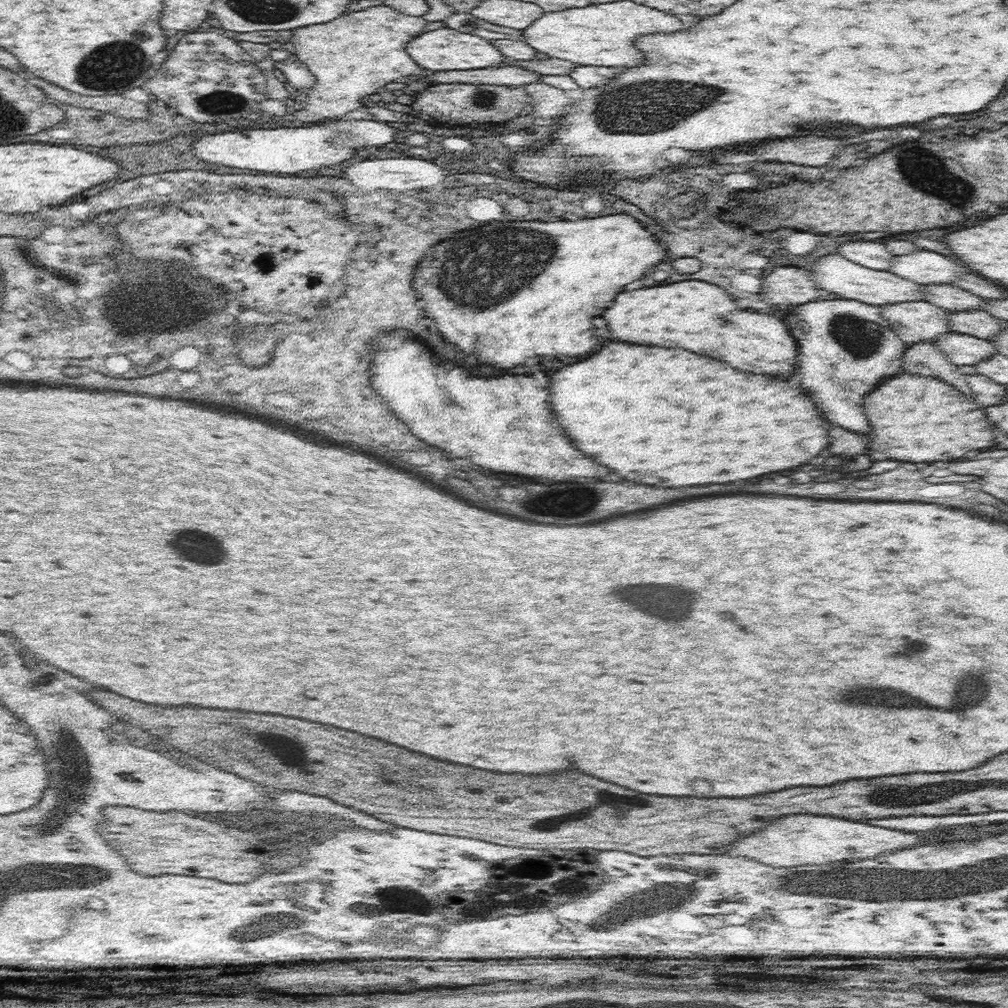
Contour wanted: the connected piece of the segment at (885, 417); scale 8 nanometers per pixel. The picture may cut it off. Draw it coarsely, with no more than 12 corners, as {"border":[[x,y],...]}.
{"border":[[904,370],[864,399],[872,448],[956,460],[994,446],[985,409]]}

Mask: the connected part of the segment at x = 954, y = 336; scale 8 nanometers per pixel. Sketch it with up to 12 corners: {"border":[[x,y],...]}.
{"border":[[962,333],[930,340],[957,366],[998,353],[994,341]]}

